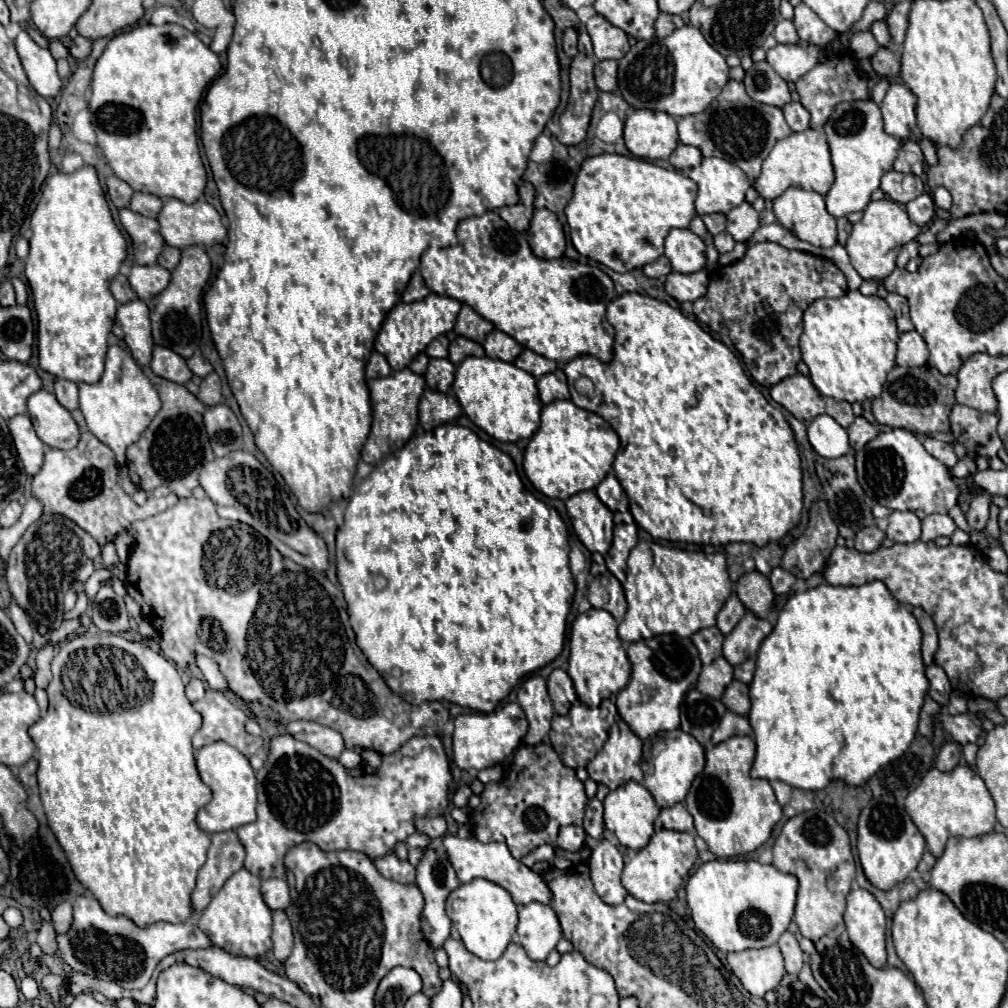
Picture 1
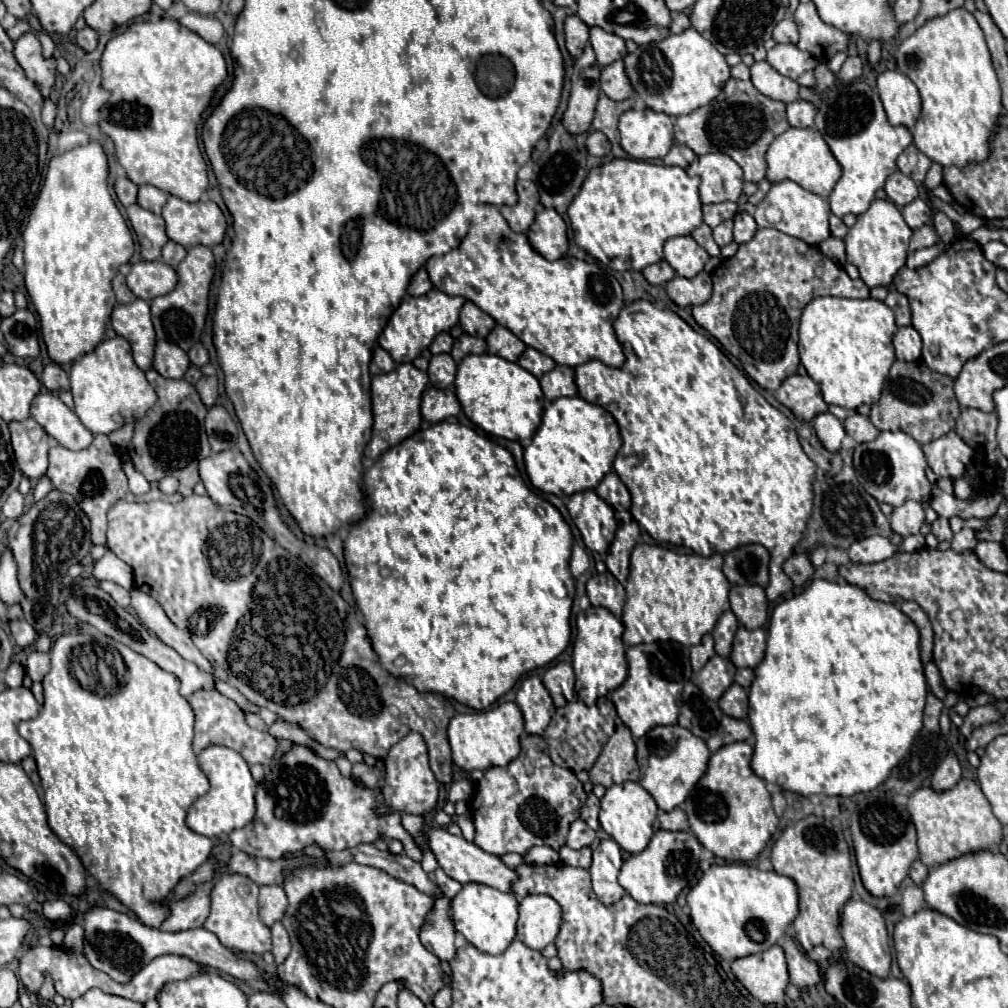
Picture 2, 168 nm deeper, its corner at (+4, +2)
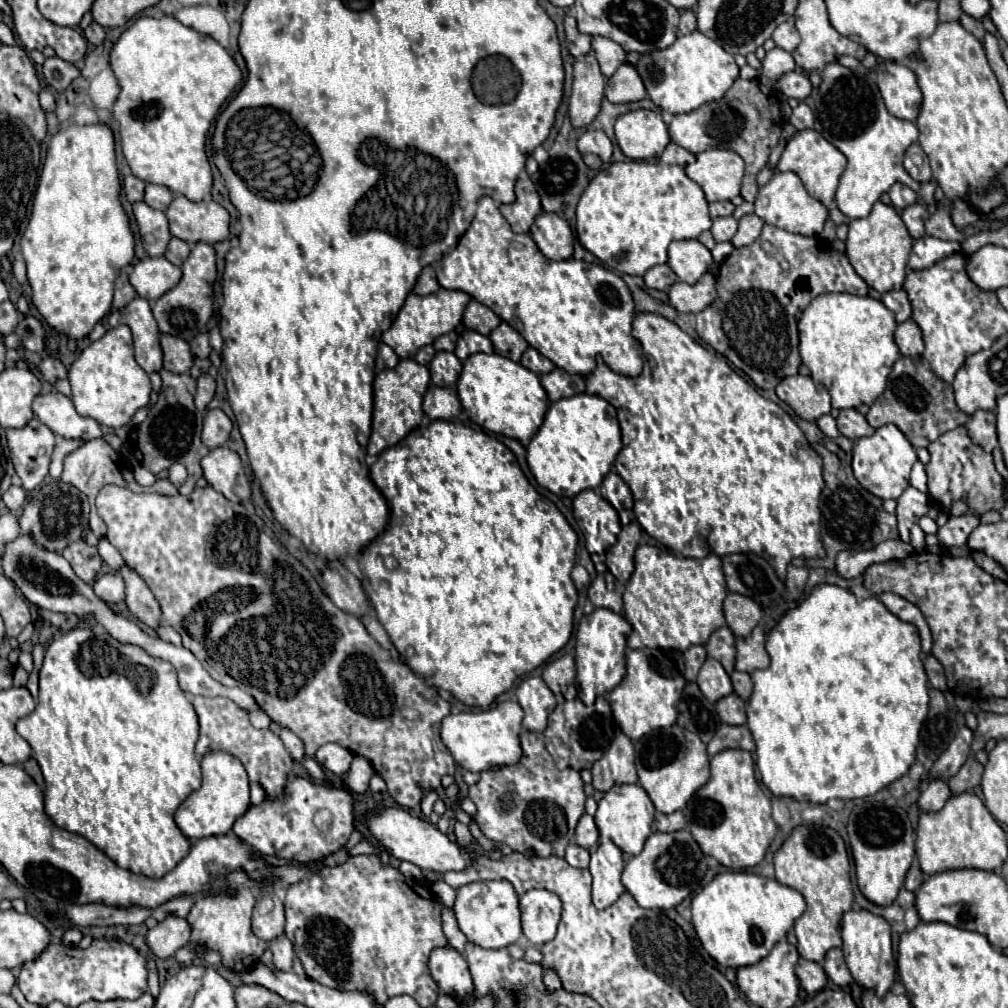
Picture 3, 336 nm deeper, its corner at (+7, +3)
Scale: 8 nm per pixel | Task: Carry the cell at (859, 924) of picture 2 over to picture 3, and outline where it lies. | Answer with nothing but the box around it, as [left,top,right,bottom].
[843,910,895,998]

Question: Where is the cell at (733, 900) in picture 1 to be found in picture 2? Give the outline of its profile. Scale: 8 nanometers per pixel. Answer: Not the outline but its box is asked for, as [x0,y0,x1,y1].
[686,863,798,961]

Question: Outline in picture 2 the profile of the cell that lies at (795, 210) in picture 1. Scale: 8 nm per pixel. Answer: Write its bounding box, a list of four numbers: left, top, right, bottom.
[754,181,830,247]

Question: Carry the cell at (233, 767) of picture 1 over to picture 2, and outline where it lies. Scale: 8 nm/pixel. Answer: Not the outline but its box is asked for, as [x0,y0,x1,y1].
[186,745,256,837]

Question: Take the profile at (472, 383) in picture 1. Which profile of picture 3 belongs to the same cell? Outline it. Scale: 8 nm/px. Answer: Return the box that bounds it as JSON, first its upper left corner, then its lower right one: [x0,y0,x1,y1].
[457,352,549,442]

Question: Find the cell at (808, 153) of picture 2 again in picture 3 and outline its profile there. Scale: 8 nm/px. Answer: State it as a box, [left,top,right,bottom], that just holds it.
[777,130,847,206]

